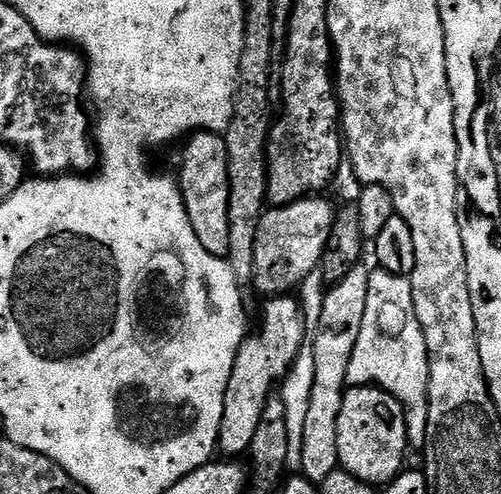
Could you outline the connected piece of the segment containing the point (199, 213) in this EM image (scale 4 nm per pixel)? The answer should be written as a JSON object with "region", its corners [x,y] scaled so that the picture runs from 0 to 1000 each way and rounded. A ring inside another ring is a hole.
{"region":[[[393,267],[365,289],[355,366],[391,476],[415,510],[453,524],[463,510],[459,470],[459,324],[455,289],[437,269]],[[369,294],[369,296],[367,296]],[[439,377],[447,377],[439,385]]]}

